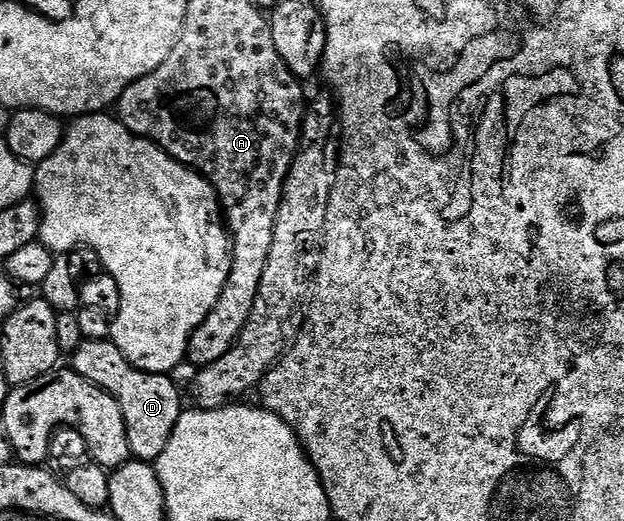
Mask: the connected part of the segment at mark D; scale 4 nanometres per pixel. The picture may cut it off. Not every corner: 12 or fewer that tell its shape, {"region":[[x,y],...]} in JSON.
{"region":[[109,338],[69,364],[125,414],[132,457],[159,460],[185,404],[172,377]]}

